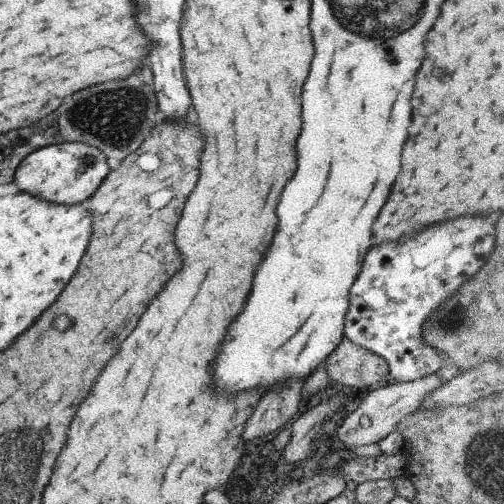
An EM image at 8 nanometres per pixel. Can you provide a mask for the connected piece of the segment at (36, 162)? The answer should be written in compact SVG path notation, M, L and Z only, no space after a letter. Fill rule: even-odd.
M59 143L30 152L16 166L13 183L20 192L37 197L49 204L75 206L87 200L97 190L109 168L103 152L87 144Z

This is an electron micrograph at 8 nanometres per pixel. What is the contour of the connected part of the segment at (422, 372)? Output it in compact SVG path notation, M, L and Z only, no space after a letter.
M463 216L423 228L421 232L401 238L399 242L381 244L365 254L363 266L349 288L349 304L343 320L343 334L353 344L385 360L389 370L388 380L385 383L412 381L435 373L439 368L448 365L441 352L437 352L437 348L431 348L429 344L423 342L421 326L425 324L425 318L439 304L445 302L445 298L457 292L459 284L463 284L465 278L469 278L475 270L481 268L491 246L493 246L493 226L487 224L487 218Z

